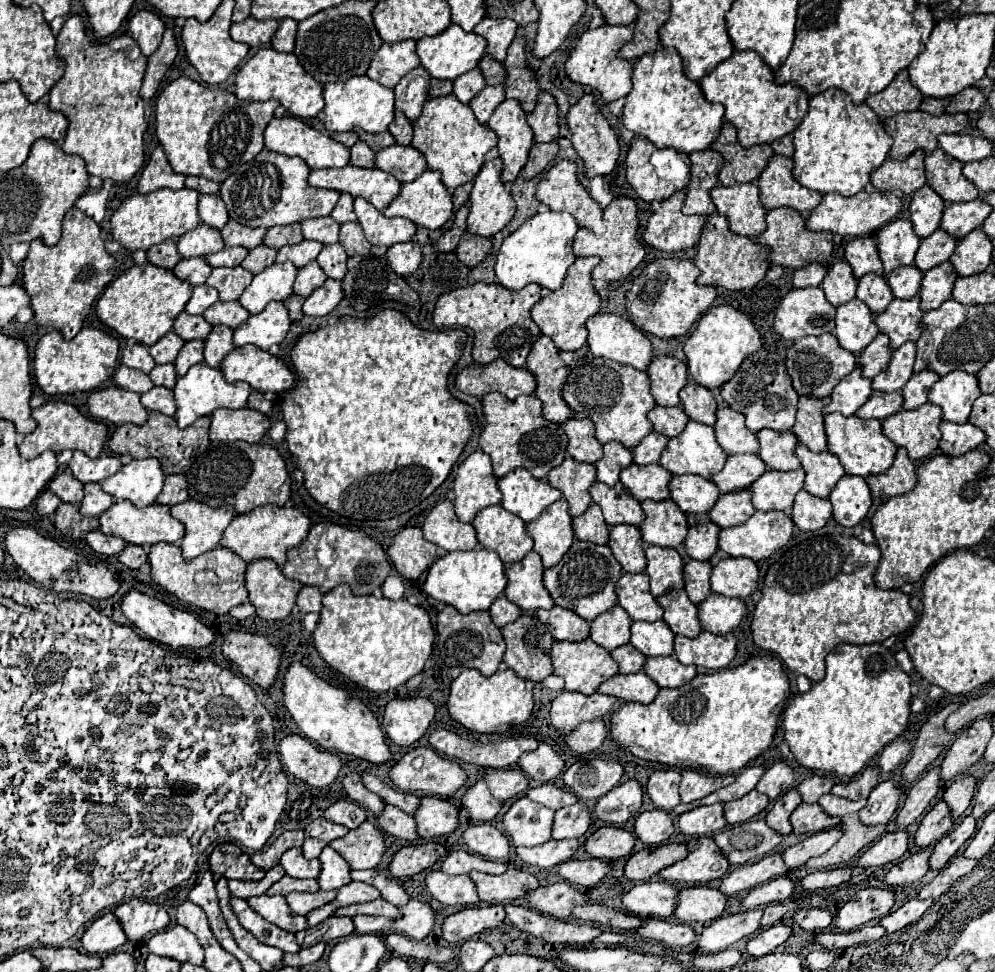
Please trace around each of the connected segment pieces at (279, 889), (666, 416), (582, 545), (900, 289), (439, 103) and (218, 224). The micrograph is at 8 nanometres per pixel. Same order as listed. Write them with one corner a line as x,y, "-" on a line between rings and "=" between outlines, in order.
284,876
282,880
278,880
276,884
272,884
272,888
268,890
268,894
290,894
290,892
318,892
320,886
316,880
296,880
292,876
=
654,406
648,412
648,420
652,422
654,430
672,438
684,430
684,424
688,422
688,416
684,416
684,410
680,406
676,408
664,408
664,406
=
574,540
572,548
562,556
562,560
556,566
544,570
544,588
550,592
556,606
568,608
584,620
592,622
596,616
616,606
618,600
614,594
614,586
620,574
622,568
608,546
=
900,266
886,280
888,280
888,284
892,288
892,294
896,298
908,300
908,298
914,298
918,294
922,272
916,266
=
438,96
430,98
418,116
418,120
412,122
414,138
412,144
424,158
430,170
442,172
442,184
448,190
454,190
456,186
462,186
470,180
474,180
476,172
482,168
486,154
496,146
496,134
482,126
474,116
468,104
460,104
456,96
=
206,194
198,200
198,216
204,224
220,230
228,222
228,212
224,208
224,202
220,200
220,194

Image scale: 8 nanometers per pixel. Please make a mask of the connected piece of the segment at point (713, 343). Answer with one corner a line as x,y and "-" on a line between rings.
714,306
710,308
690,334
690,338
684,344
684,354
688,358
688,372
690,376
704,388
720,388
736,368
740,368
742,360
760,350
762,340
756,330
756,326
738,310
732,306

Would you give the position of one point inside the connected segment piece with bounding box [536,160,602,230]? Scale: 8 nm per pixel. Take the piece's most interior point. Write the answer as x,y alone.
560,190

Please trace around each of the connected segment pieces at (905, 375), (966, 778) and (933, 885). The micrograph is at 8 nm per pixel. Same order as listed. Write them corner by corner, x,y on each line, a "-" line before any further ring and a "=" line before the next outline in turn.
906,342
900,348
896,348
892,352
892,358
890,358
886,370
872,378
872,388
880,390
880,392
902,390
902,386
912,376
914,356
916,356
916,344
914,342
=
960,774
944,790
944,802
950,806
954,820
958,820
964,814
964,810
970,806
974,790
976,790
976,778
970,774
=
956,856
942,872
938,872
938,876
932,882
922,886
918,898
940,898
958,878
962,878
972,872
972,868
976,864
978,864
978,860

